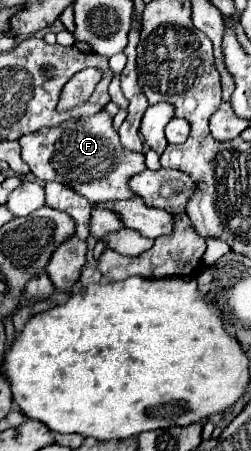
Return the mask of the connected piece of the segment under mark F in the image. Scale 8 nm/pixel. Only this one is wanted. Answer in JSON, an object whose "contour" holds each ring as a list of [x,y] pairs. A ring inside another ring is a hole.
{"contour":[[[106,110],[96,112],[94,116],[68,120],[56,128],[40,128],[32,134],[20,138],[22,158],[30,166],[30,172],[38,180],[54,180],[84,196],[88,202],[106,202],[106,200],[128,200],[132,190],[128,190],[130,176],[142,172],[144,154],[126,152],[118,142],[118,132],[112,126],[112,116]],[[56,158],[56,168],[54,168]]]}

